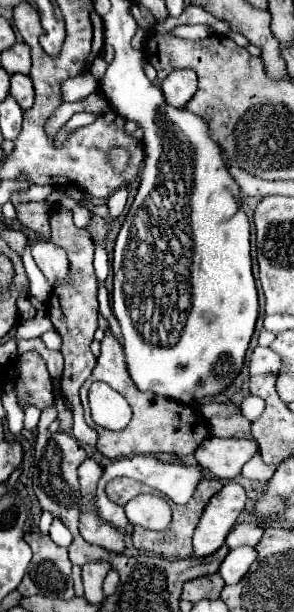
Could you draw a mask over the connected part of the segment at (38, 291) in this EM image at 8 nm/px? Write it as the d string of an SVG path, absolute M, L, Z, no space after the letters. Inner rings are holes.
M31 233L27 237L27 243L25 243L25 249L23 249L23 263L25 263L25 271L27 271L27 277L31 281L31 303L37 311L43 311L45 309L45 303L51 295L51 287L49 283L45 283L45 277L41 275L39 267L33 263L33 257L31 257L31 243L33 241L39 241L39 237L35 233Z

